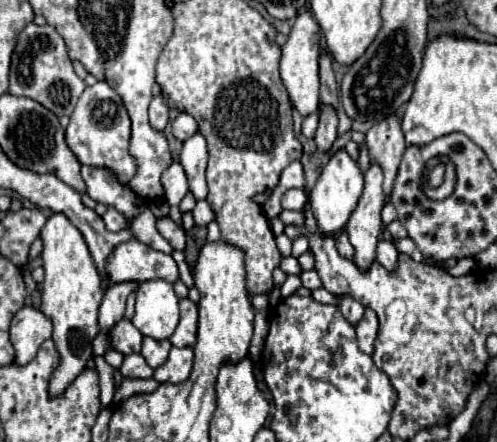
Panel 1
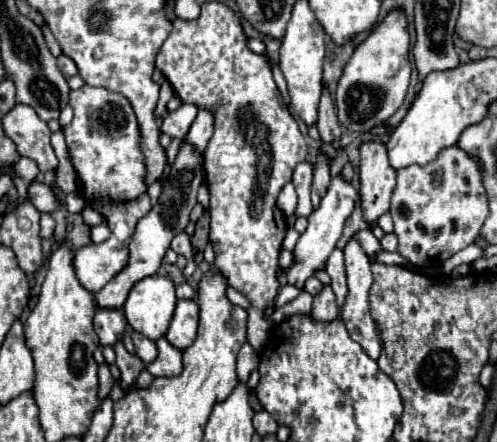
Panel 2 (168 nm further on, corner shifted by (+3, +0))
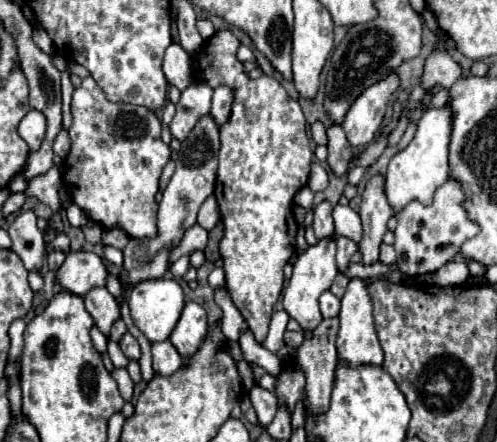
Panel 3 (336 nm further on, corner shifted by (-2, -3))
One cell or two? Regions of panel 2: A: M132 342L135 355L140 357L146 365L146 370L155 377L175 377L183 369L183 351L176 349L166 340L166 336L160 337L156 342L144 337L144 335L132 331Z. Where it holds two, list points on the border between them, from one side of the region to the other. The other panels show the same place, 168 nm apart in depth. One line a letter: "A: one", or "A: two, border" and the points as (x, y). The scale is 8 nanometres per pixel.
A: two, border (155, 342), (154, 346), (157, 349), (157, 354), (146, 365)

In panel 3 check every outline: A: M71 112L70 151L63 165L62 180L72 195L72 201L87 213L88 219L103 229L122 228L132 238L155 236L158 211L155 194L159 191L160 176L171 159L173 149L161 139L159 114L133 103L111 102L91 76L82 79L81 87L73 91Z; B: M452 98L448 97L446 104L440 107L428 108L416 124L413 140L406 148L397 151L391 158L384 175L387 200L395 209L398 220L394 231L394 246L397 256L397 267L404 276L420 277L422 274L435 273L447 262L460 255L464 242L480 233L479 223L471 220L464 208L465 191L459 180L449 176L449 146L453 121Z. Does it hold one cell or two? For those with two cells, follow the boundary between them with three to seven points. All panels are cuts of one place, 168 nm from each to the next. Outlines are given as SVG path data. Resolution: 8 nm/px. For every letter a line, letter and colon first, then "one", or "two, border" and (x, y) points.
A: one
B: two, border (450, 177), (433, 193), (430, 203), (423, 204), (417, 199), (413, 199), (396, 213)

